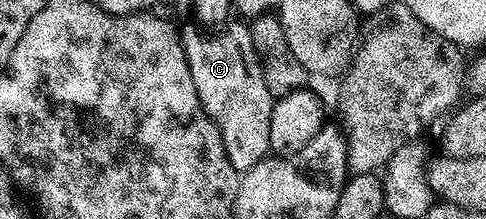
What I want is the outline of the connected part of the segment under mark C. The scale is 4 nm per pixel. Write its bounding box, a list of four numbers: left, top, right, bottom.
[182,25,274,175]

